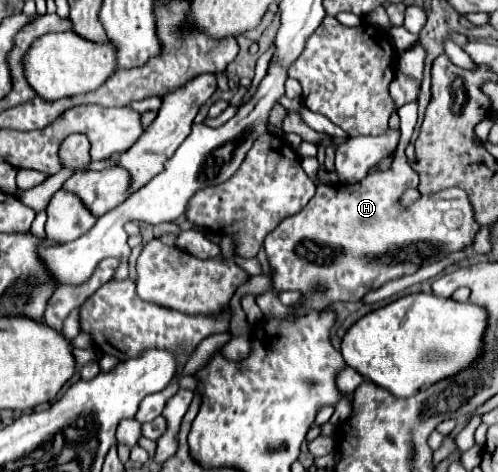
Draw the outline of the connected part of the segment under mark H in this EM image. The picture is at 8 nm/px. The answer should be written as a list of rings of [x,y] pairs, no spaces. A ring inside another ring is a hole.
[[[406,103],[398,109],[400,115],[400,143],[396,147],[396,159],[394,165],[388,171],[378,173],[376,177],[368,175],[356,185],[318,185],[316,195],[312,201],[294,217],[288,217],[282,221],[266,239],[264,239],[264,251],[270,265],[270,277],[272,277],[272,289],[266,293],[260,293],[256,297],[258,307],[262,309],[264,319],[288,319],[288,317],[300,317],[308,311],[322,311],[336,301],[360,301],[368,291],[378,289],[390,279],[398,279],[404,275],[416,273],[420,267],[438,263],[446,259],[448,255],[456,251],[464,251],[472,247],[474,235],[480,231],[482,225],[474,219],[474,207],[468,199],[468,193],[464,193],[458,187],[442,189],[430,195],[420,195],[418,201],[404,207],[400,205],[400,197],[408,187],[418,187],[418,173],[408,165],[408,159],[404,155],[404,147],[412,137],[414,125],[416,125],[416,109],[418,103]],[[320,247],[330,247],[340,257],[326,257],[320,255]],[[282,291],[298,291],[304,295],[304,303],[298,309],[290,309],[280,303],[278,295]]]

